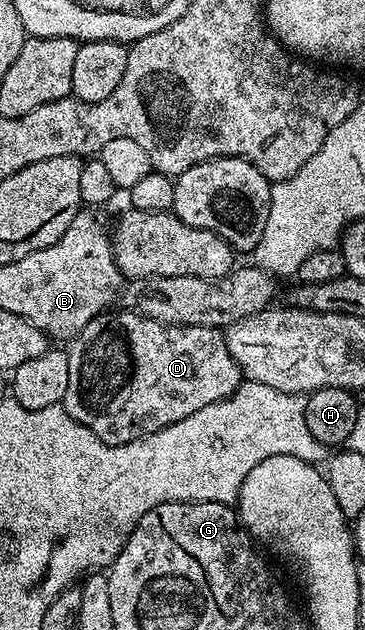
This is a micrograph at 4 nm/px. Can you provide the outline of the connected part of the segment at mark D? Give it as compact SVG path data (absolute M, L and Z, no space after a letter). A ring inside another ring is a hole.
M103 312L97 318L92 319L69 343L68 392L64 392L64 400L61 403L66 407L68 416L72 416L72 420L88 427L101 442L106 442L109 446L119 446L125 442L136 442L138 439L146 437L147 434L155 434L157 430L163 430L165 426L171 426L173 422L184 420L184 416L192 416L192 412L200 412L200 408L208 408L208 404L216 404L220 400L232 396L232 392L236 392L239 382L243 381L242 372L239 370L236 360L232 360L232 354L228 352L226 336L221 329L213 330L203 326L165 326L139 314L110 313Z

